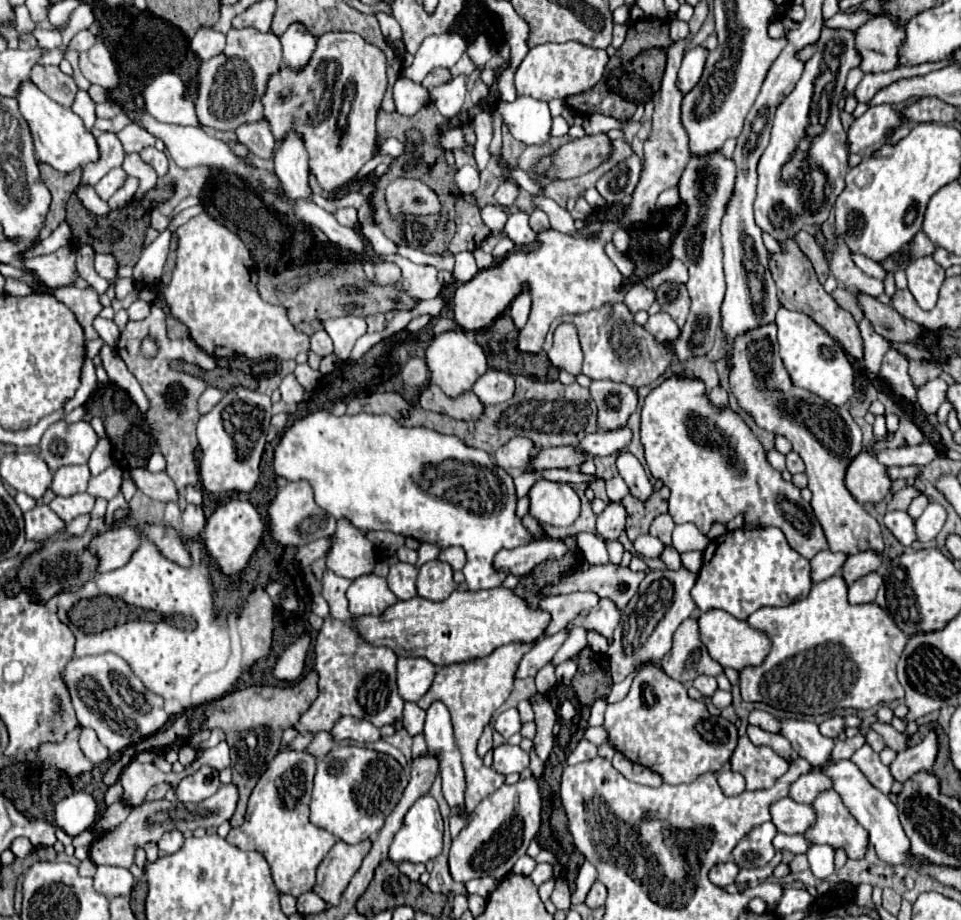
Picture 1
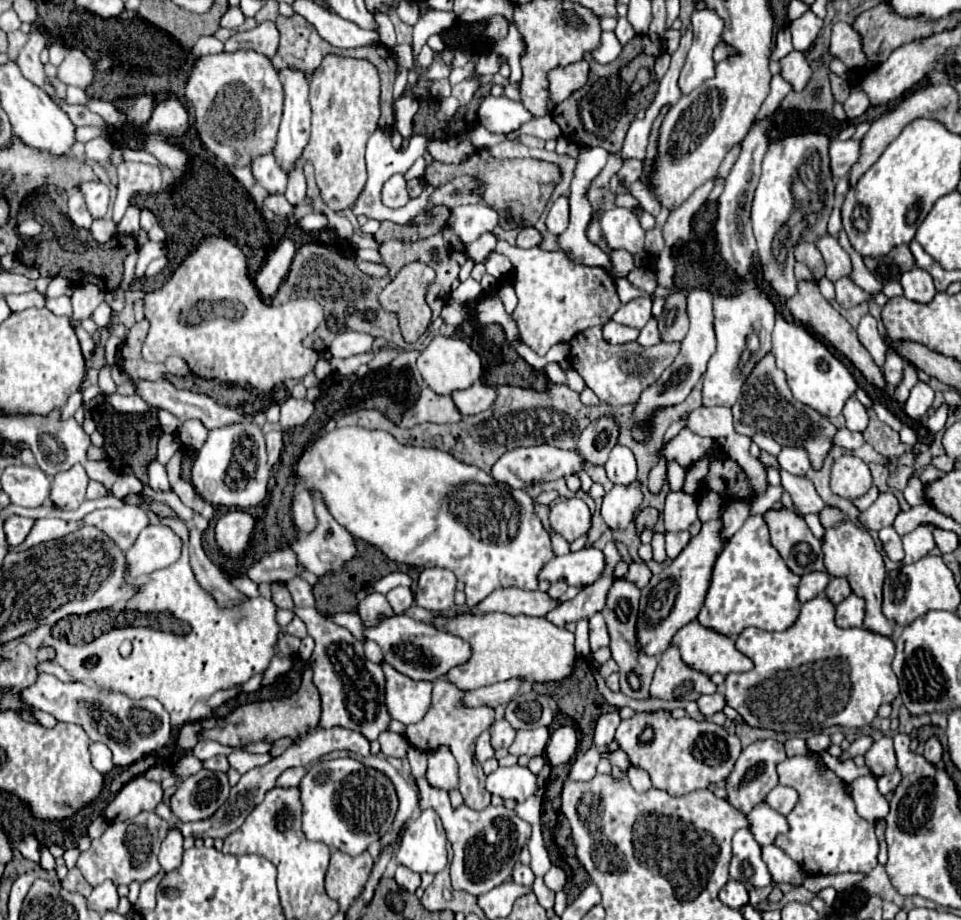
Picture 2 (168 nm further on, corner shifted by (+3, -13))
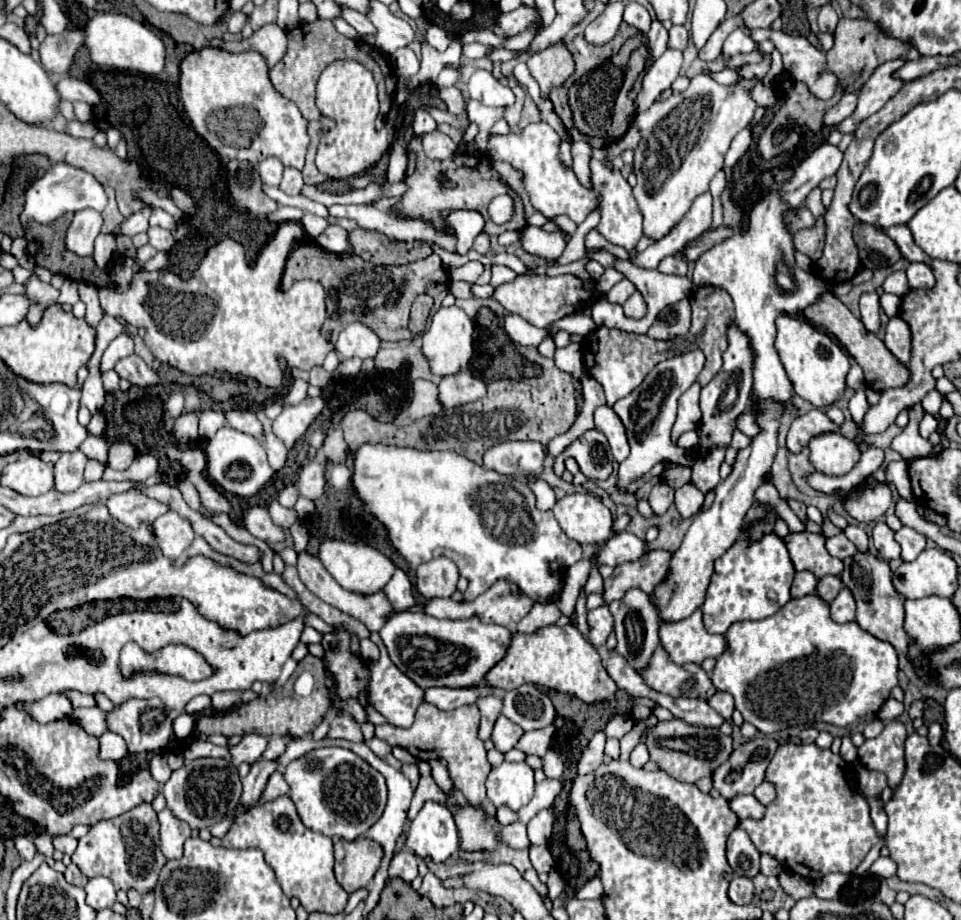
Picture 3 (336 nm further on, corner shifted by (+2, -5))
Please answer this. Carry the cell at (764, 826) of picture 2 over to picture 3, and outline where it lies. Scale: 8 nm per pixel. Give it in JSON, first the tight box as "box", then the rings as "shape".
{"box":[728,794,764,820],"shape":[[[752,794],[748,796],[734,796],[728,800],[730,808],[736,812],[736,816],[740,820],[744,818],[762,818],[764,816],[764,806],[760,802],[756,802],[756,798]]]}

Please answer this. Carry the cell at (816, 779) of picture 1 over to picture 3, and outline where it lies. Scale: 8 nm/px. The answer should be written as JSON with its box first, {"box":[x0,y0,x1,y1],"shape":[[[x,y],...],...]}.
{"box":[754,782,776,804],"shape":[[[762,782],[756,790],[754,790],[754,796],[756,796],[756,800],[760,802],[760,804],[770,804],[774,798],[776,798],[776,790],[774,790],[774,786],[770,784],[770,782]]]}

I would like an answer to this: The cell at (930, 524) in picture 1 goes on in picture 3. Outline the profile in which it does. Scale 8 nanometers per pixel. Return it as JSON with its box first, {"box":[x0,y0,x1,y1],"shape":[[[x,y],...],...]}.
{"box":[896,526,926,562],"shape":[[[902,526],[896,532],[896,542],[902,548],[902,560],[904,562],[912,562],[926,548],[926,538],[908,526]]]}

